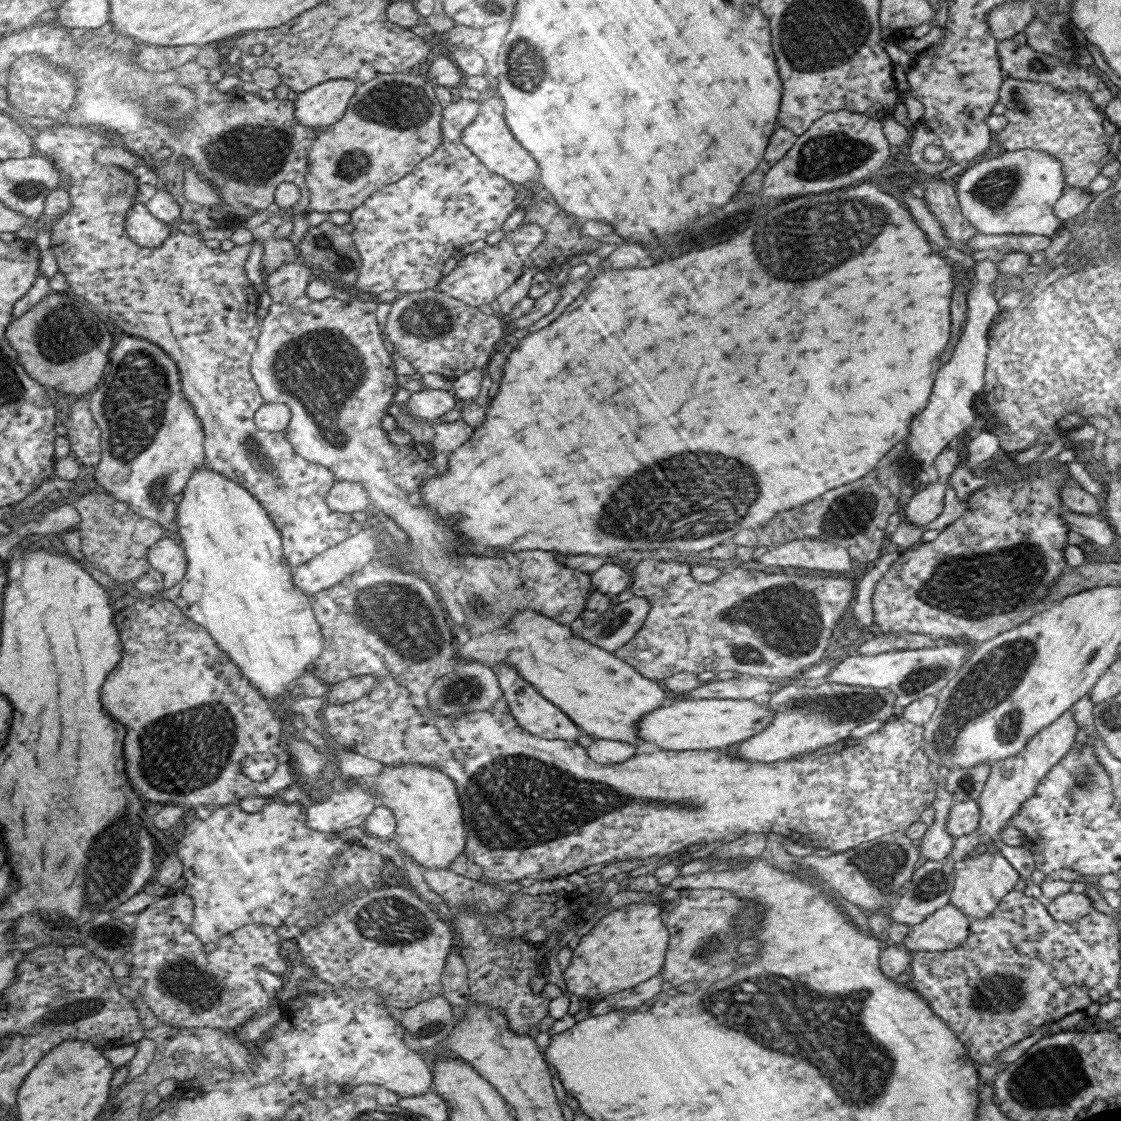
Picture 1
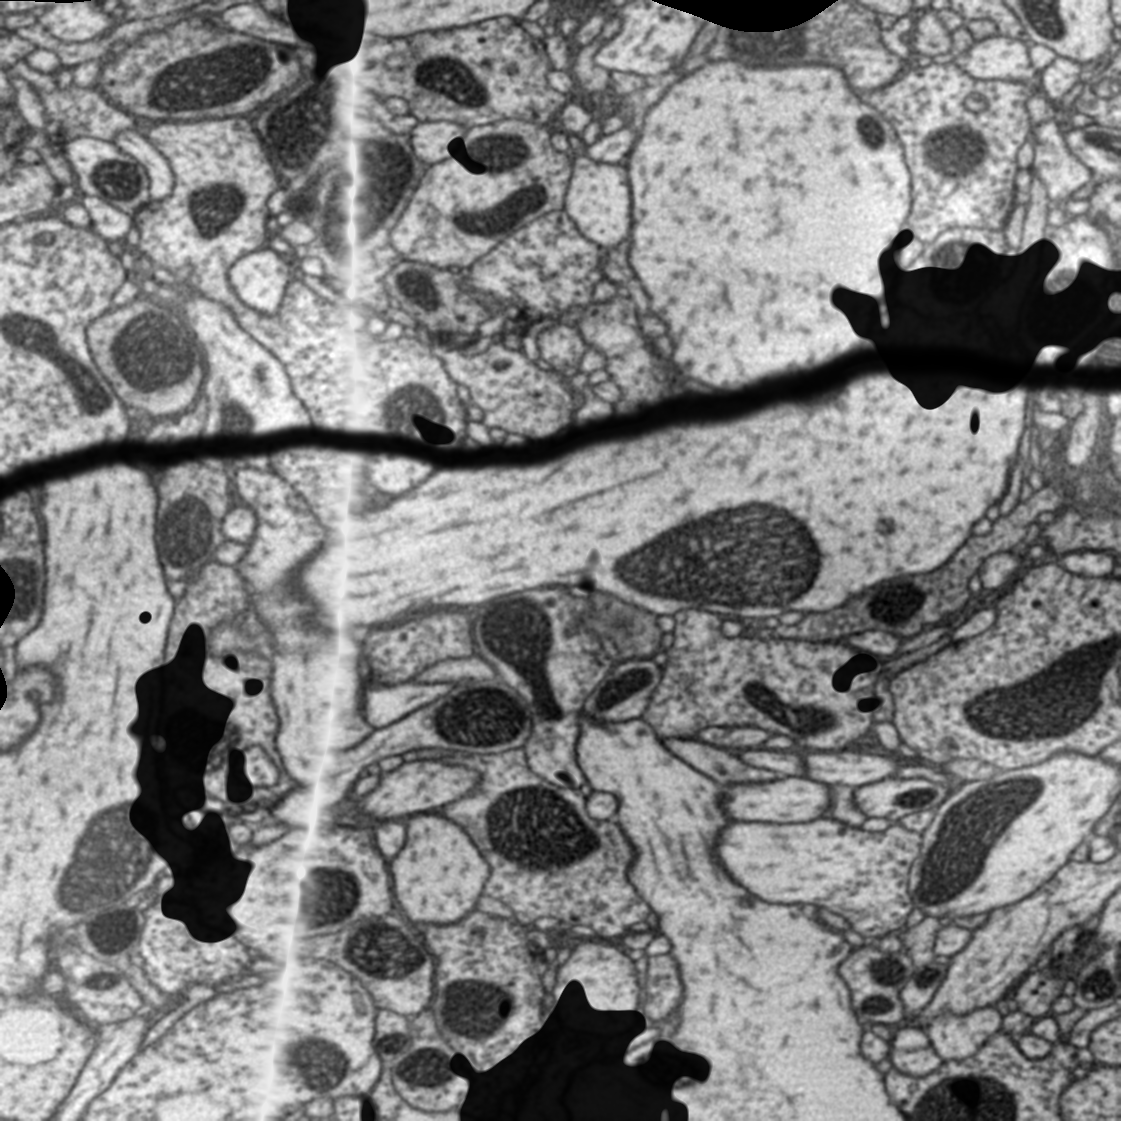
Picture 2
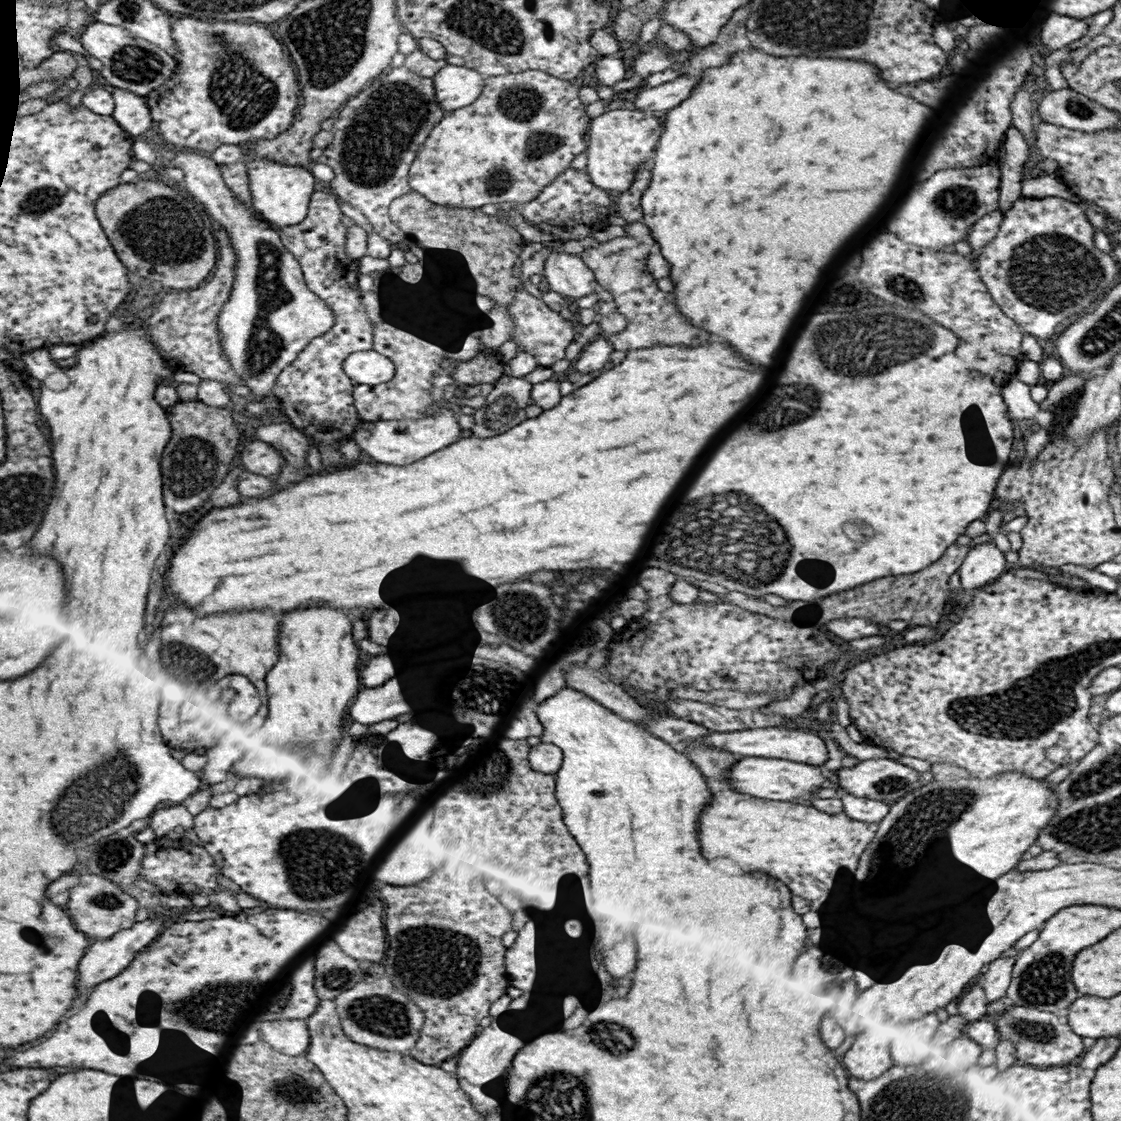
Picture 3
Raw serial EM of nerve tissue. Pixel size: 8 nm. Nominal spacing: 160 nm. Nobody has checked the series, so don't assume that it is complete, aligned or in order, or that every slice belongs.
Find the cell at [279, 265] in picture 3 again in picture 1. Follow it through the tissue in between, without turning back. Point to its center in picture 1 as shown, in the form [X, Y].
[153, 439]

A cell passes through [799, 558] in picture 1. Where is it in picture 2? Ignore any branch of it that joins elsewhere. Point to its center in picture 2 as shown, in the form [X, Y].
[881, 644]

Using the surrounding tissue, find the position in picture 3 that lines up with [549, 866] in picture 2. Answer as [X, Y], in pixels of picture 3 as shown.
[490, 815]

